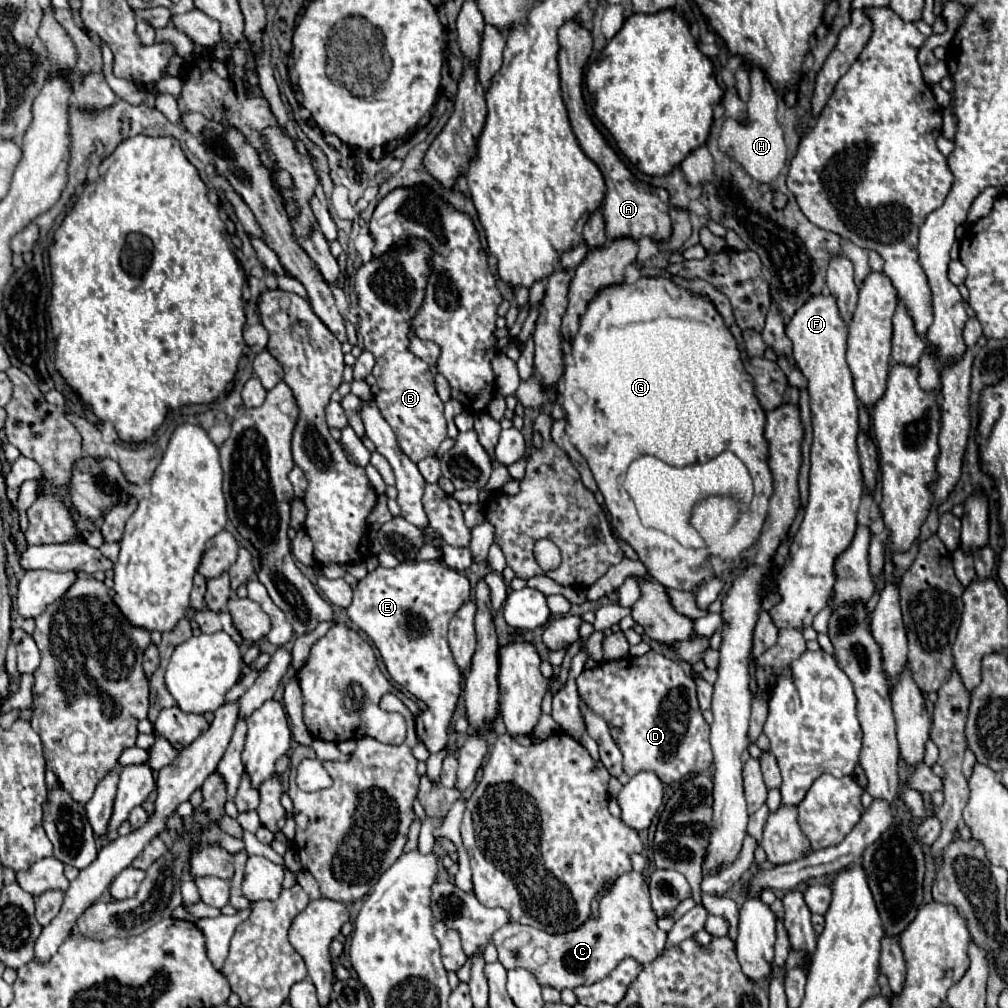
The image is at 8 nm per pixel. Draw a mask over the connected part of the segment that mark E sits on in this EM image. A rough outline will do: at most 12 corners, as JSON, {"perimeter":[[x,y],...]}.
{"perimeter":[[437,560],[377,566],[349,618],[447,744],[461,670],[449,620],[469,580]]}

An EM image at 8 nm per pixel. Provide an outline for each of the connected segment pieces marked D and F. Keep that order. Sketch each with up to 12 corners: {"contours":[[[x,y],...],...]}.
{"contours":[[[651,650],[583,670],[623,770],[713,764],[695,680]],[[835,296],[789,320],[813,414],[809,504],[777,628],[811,626],[865,494]]]}

